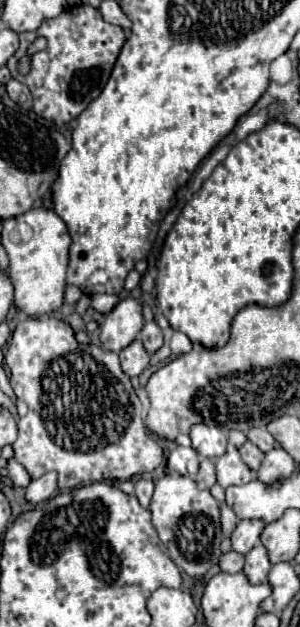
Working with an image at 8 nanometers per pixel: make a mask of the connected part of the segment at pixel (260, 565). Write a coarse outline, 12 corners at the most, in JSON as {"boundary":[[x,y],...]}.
{"boundary":[[263,545],[245,555],[245,575],[251,583],[267,581],[271,569]]}

